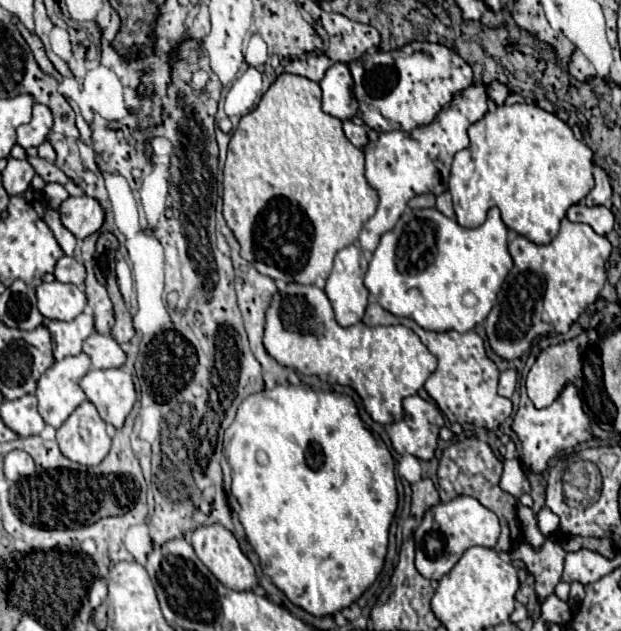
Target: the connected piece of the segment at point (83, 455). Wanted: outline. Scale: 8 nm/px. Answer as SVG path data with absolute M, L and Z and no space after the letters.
M82 402L56 430L62 454L82 466L98 466L110 452L110 436L94 404Z

